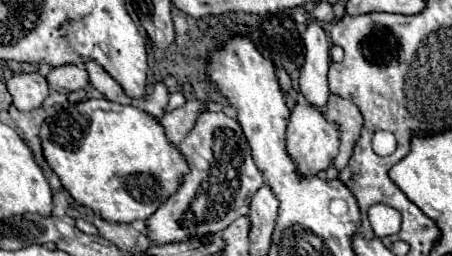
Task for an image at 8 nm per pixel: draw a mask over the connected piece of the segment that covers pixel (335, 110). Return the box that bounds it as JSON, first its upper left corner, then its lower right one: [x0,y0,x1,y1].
[324,93,362,171]

